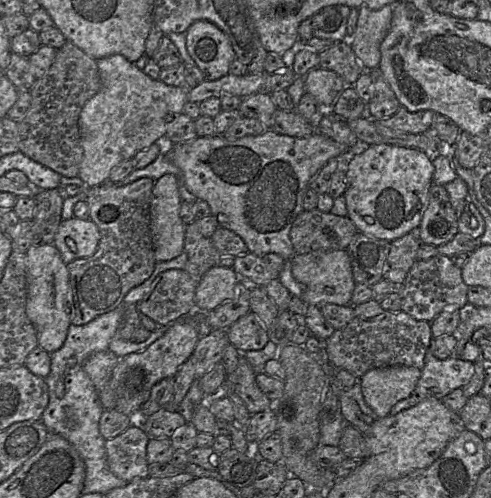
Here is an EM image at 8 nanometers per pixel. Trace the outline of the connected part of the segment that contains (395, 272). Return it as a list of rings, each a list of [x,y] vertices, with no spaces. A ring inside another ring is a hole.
[[[418,230],[391,241],[383,278],[395,284],[402,284],[409,270],[417,261],[417,252],[421,244]]]

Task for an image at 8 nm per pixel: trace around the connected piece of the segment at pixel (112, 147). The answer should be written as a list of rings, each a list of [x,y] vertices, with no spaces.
[[[122,55],[100,58],[96,65],[101,87],[85,103],[78,121],[83,148],[78,177],[86,187],[106,183],[112,170],[122,162],[154,143],[163,142],[169,123],[183,113],[190,90],[151,79]]]

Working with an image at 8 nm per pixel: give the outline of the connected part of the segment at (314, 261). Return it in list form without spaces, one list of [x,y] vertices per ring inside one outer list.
[[[317,250],[294,255],[291,259],[291,272],[302,287],[300,298],[306,304],[331,303],[340,306],[351,304],[355,282],[347,250]]]

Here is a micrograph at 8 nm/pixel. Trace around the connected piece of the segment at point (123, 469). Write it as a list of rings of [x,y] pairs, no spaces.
[[[139,421],[124,432],[105,441],[109,470],[118,478],[131,482],[149,476],[147,444],[150,437]]]

